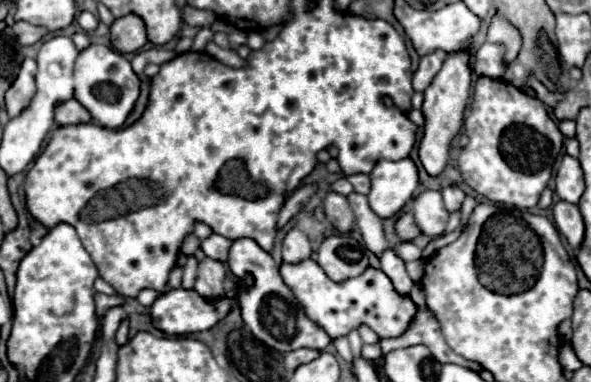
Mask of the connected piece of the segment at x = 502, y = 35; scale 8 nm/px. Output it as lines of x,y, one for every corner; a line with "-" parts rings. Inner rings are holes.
495,16
491,26
489,26
489,32
487,32
487,42
491,44
501,44
505,46
505,58
503,58
503,64
509,66
517,54
519,54
519,48
521,48
521,34
503,18
503,16

